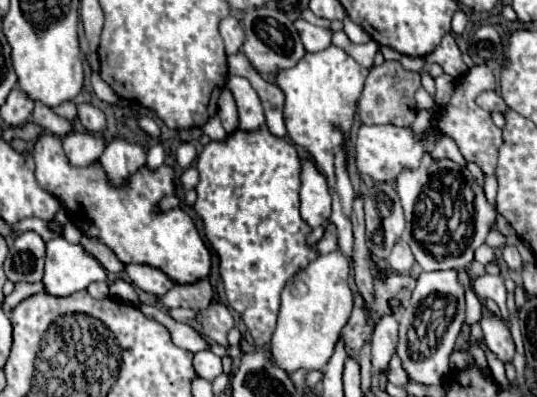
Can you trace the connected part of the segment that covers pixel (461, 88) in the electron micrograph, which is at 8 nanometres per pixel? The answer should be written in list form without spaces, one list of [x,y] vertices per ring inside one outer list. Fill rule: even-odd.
[[[475,65],[471,67],[459,81],[455,87],[455,93],[449,101],[449,105],[439,113],[439,119],[435,121],[435,127],[443,133],[449,135],[451,139],[455,139],[455,143],[459,145],[459,151],[463,153],[463,157],[467,161],[475,161],[483,173],[493,175],[495,167],[497,167],[497,153],[499,147],[503,143],[501,139],[501,129],[491,121],[491,115],[487,111],[483,111],[481,107],[477,107],[475,97],[487,89],[495,89],[495,77],[491,73],[491,69],[487,65]]]

